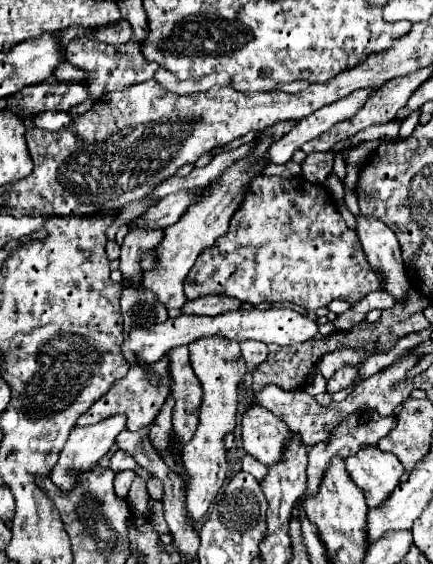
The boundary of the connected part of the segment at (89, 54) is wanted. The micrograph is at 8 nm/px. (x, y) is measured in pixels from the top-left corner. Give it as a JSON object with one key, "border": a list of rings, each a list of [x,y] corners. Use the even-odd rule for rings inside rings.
{"border":[[[76,37],[68,45],[66,61],[72,63],[74,67],[80,67],[82,71],[86,71],[84,85],[92,99],[100,99],[106,93],[120,91],[120,89],[134,85],[138,71],[148,65],[146,57],[140,51],[140,43],[136,43],[136,41],[128,41],[124,45],[108,45],[108,43],[102,43],[96,39],[86,39],[86,37]]]}

